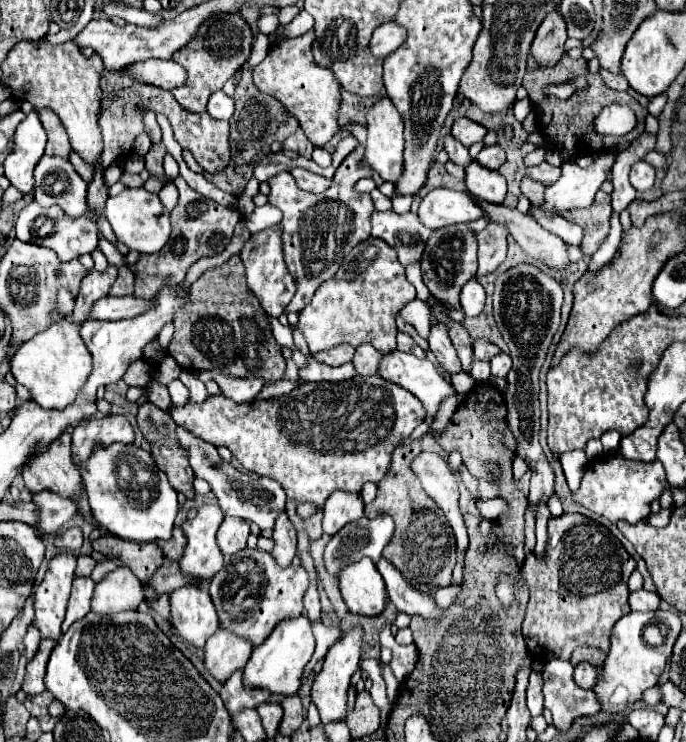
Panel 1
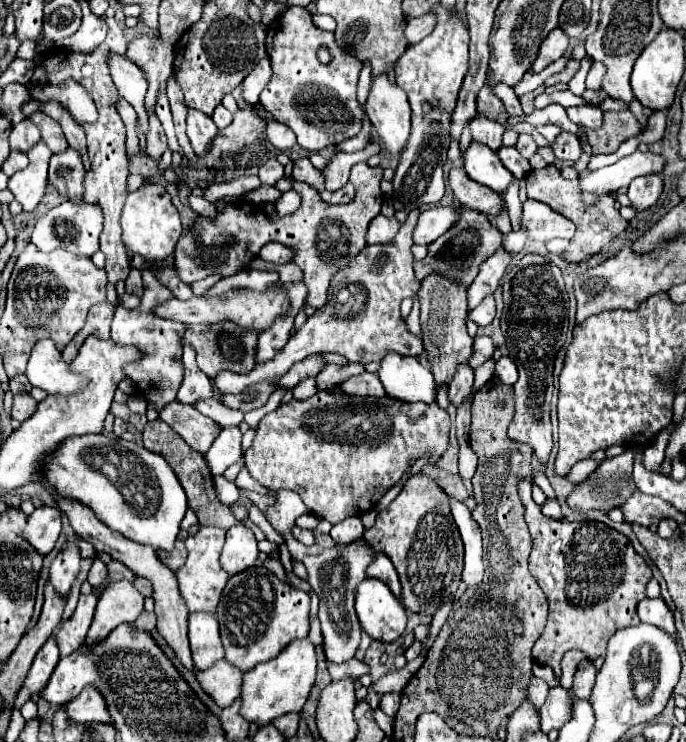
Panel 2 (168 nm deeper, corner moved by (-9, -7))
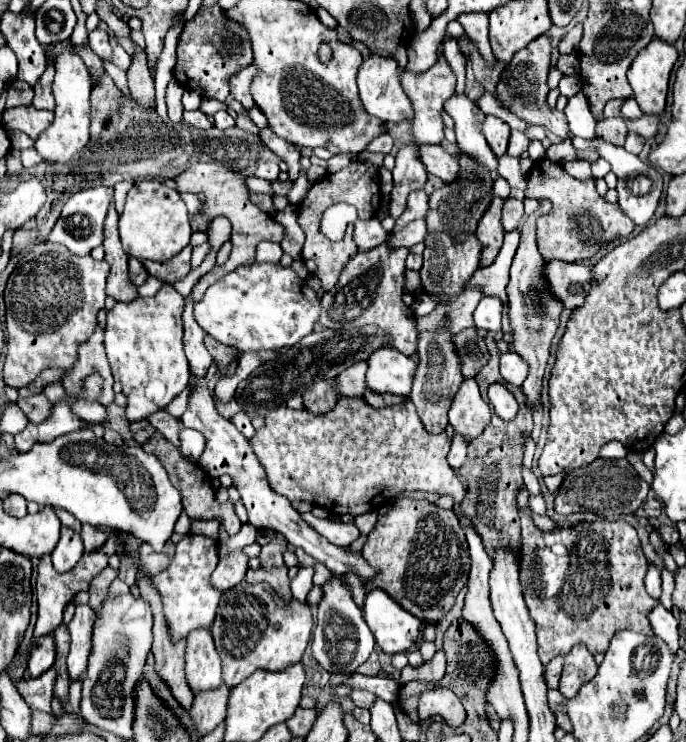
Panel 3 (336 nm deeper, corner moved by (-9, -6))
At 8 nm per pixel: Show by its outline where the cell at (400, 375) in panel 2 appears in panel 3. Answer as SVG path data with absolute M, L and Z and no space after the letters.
M380 348L368 358L366 384L374 392L408 394L416 374L416 362L394 348Z

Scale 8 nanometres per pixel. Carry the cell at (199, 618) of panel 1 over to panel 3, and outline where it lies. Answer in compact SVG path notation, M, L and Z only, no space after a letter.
M196 628L188 634L186 680L192 692L216 688L220 684L220 654L208 628Z

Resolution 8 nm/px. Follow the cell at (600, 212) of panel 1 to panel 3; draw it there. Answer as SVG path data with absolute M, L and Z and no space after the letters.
M548 158L536 162L528 172L526 198L550 200L552 210L538 218L538 248L546 260L562 262L580 262L592 258L596 252L606 248L618 236L630 236L634 222L620 210L618 204L606 202L598 192L592 180L580 182L572 178L558 162Z

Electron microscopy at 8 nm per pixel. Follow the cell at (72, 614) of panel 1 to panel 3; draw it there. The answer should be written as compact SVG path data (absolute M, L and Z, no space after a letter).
M78 604L72 622L68 624L72 642L68 652L68 674L72 680L82 678L86 672L88 656L92 650L92 628L96 622L96 612L88 604Z

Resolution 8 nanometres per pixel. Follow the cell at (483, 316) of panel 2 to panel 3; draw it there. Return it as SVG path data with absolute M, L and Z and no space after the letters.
M498 298L480 300L478 308L474 310L474 324L490 332L500 332L500 318L502 318L502 302Z

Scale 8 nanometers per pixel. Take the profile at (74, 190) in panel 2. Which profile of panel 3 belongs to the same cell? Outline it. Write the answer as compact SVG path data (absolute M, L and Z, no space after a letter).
M74 48L64 50L56 58L56 76L52 82L52 94L56 98L56 120L52 126L42 132L42 136L36 140L36 152L50 164L66 164L68 160L76 158L88 144L90 136L90 92L92 92L92 80L88 68L82 64L80 56L74 52Z

